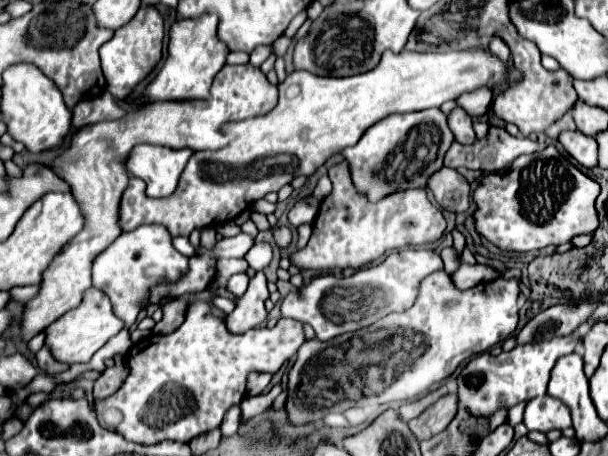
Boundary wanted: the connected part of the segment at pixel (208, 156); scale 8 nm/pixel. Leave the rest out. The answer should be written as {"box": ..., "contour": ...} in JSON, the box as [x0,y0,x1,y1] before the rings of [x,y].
{"box":[120,46,506,236],"contour":[[[488,46],[468,48],[460,52],[384,52],[380,64],[364,74],[356,74],[350,78],[326,78],[316,76],[306,70],[296,70],[288,74],[288,78],[278,86],[280,100],[278,106],[266,116],[248,118],[244,122],[232,122],[224,126],[230,136],[230,146],[218,152],[194,152],[186,164],[186,174],[180,178],[180,186],[172,198],[148,198],[144,192],[144,182],[138,178],[130,178],[128,188],[124,190],[124,202],[120,202],[120,226],[124,232],[134,230],[140,224],[164,224],[172,236],[190,236],[194,228],[216,226],[222,222],[230,222],[240,216],[250,204],[264,198],[268,192],[278,192],[282,186],[290,184],[298,174],[310,176],[318,170],[332,154],[342,148],[354,146],[360,136],[376,122],[386,118],[388,114],[400,112],[416,112],[426,108],[440,108],[448,100],[456,100],[466,92],[474,92],[478,88],[502,86],[506,82],[506,64],[498,60]]]}

